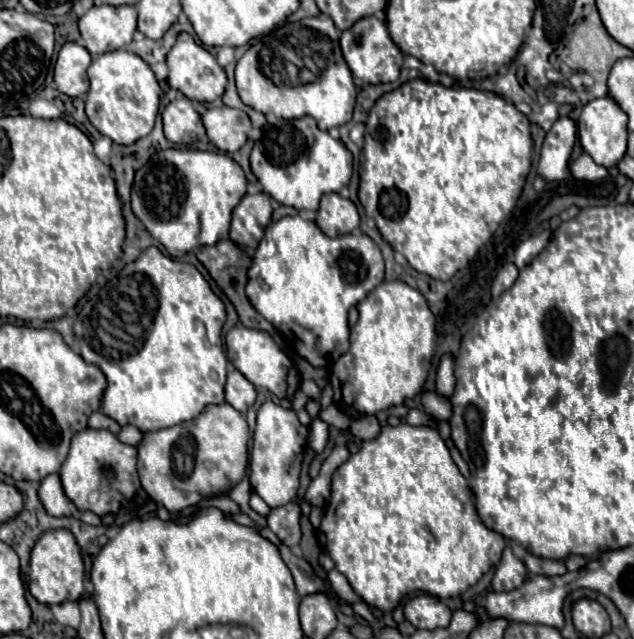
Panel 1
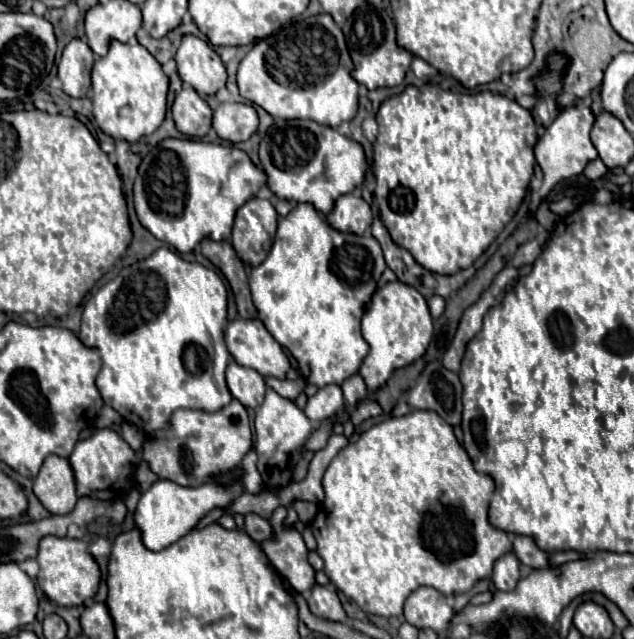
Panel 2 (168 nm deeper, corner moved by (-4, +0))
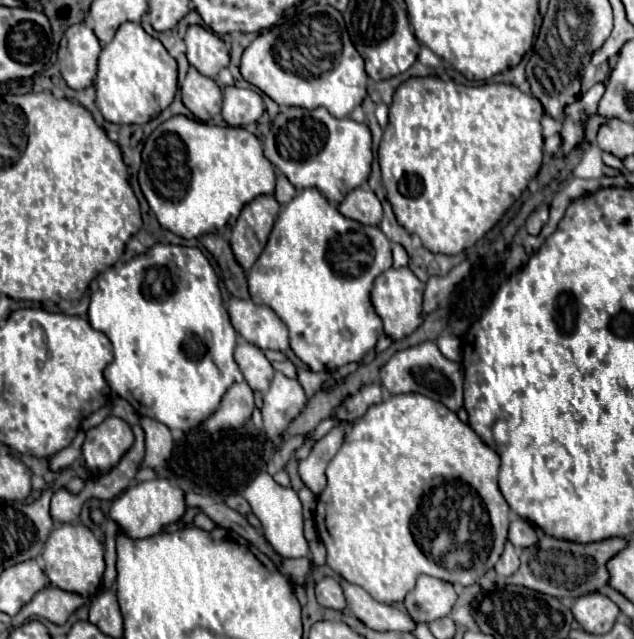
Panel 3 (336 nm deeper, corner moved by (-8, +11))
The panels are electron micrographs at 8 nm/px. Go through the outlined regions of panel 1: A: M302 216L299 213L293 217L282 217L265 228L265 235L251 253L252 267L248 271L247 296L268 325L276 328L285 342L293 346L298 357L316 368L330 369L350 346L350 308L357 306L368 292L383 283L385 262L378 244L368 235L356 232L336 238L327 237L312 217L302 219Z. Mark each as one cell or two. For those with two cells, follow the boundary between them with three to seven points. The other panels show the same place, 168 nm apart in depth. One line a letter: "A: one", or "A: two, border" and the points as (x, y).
A: one

